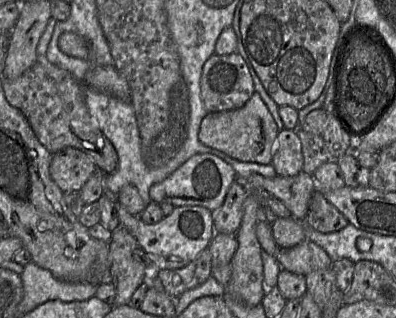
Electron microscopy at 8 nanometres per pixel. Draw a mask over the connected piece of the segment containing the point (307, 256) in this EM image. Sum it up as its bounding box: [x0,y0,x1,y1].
[277,238,333,276]

